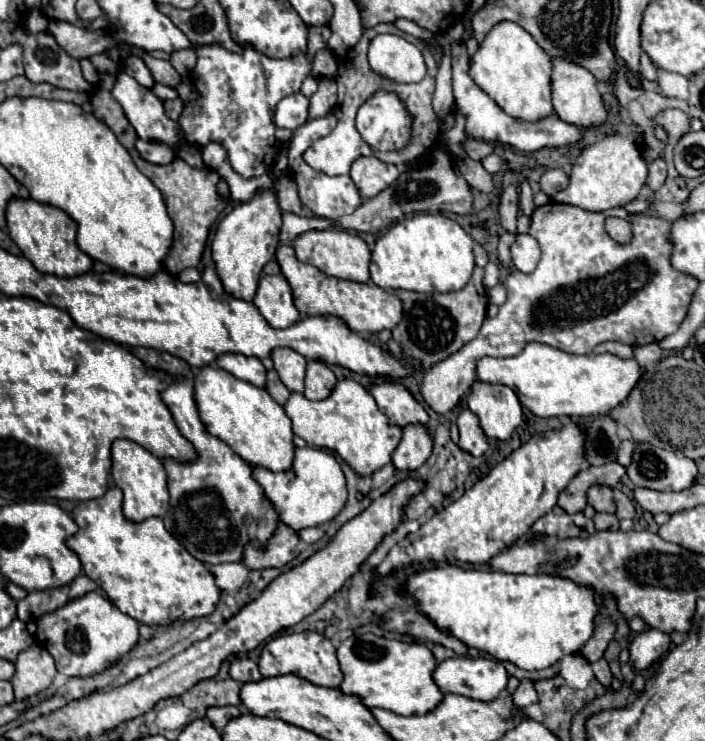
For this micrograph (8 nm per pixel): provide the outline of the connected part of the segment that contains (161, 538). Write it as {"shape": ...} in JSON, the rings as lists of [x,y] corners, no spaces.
{"shape":[[[110,484],[104,496],[80,502],[72,510],[72,518],[78,524],[78,532],[66,540],[66,546],[76,552],[82,562],[84,574],[108,594],[108,598],[118,606],[120,612],[148,626],[200,618],[214,612],[214,606],[218,604],[222,594],[222,590],[214,584],[214,576],[200,560],[190,556],[174,536],[166,532],[162,518],[146,518],[142,522],[126,520],[122,514],[122,490],[118,486]]]}

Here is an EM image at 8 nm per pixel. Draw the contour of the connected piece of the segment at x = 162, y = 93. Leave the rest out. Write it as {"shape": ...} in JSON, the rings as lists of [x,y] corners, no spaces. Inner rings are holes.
{"shape":[[[154,84],[152,92],[154,92],[160,100],[174,100],[174,98],[178,98],[178,92],[176,92],[174,88],[170,88],[170,86],[162,86],[162,84]]]}

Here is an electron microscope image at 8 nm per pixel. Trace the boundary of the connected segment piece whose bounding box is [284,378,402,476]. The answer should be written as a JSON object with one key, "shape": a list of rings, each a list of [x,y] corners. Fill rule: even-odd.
{"shape":[[[340,380],[332,394],[324,400],[312,402],[304,394],[292,392],[284,404],[288,418],[292,420],[292,432],[306,440],[310,446],[334,450],[358,476],[370,476],[390,462],[392,452],[400,444],[402,430],[388,426],[388,418],[378,410],[372,394],[354,380]]]}

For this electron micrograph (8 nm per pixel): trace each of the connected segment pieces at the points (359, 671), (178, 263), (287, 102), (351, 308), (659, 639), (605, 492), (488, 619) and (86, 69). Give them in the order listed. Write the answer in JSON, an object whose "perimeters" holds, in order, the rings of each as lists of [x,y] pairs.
{"perimeters":[[[[374,634],[350,636],[338,646],[338,660],[344,674],[340,690],[358,696],[368,708],[384,708],[400,716],[412,716],[430,712],[442,700],[442,692],[432,680],[436,660],[424,644],[388,640]]],[[[134,152],[134,162],[136,162],[138,170],[142,174],[146,174],[152,180],[152,184],[162,192],[168,214],[174,222],[174,240],[172,240],[168,256],[164,258],[164,270],[172,276],[178,276],[184,268],[196,268],[202,258],[210,226],[216,222],[216,218],[220,216],[220,212],[226,206],[226,202],[220,200],[218,192],[216,192],[216,184],[220,180],[218,172],[212,168],[196,170],[180,158],[176,158],[168,166],[154,166],[154,164],[142,160],[138,152]]],[[[296,92],[280,100],[280,104],[274,110],[274,124],[278,128],[296,130],[306,122],[306,116],[308,116],[308,98]]],[[[290,244],[280,246],[276,250],[276,260],[278,260],[278,264],[282,268],[282,274],[286,276],[288,284],[292,288],[294,306],[298,308],[300,314],[306,314],[306,316],[332,314],[332,316],[342,318],[350,326],[350,330],[370,332],[370,334],[376,334],[384,328],[392,330],[400,322],[402,302],[392,294],[392,290],[382,290],[372,282],[360,284],[360,282],[350,282],[350,280],[340,280],[340,278],[326,276],[316,266],[302,264],[296,258],[294,248]]],[[[648,628],[640,634],[630,644],[630,662],[636,670],[644,670],[658,662],[662,656],[668,654],[670,648],[670,636],[666,632]]],[[[592,486],[588,490],[588,504],[596,512],[616,514],[616,504],[612,500],[612,488],[608,488],[608,486]]],[[[438,566],[412,572],[404,582],[404,592],[416,600],[418,610],[440,624],[444,632],[452,632],[466,646],[478,648],[496,660],[512,662],[522,670],[540,670],[556,664],[562,656],[578,652],[594,632],[594,618],[600,612],[598,598],[592,588],[578,586],[572,580],[550,574],[506,574],[494,570],[464,570],[458,566]]],[[[82,58],[82,60],[80,60],[80,66],[82,66],[84,78],[86,78],[92,86],[96,86],[96,84],[98,84],[98,72],[96,72],[96,68],[92,66],[92,62],[90,62],[88,58]]]]}

